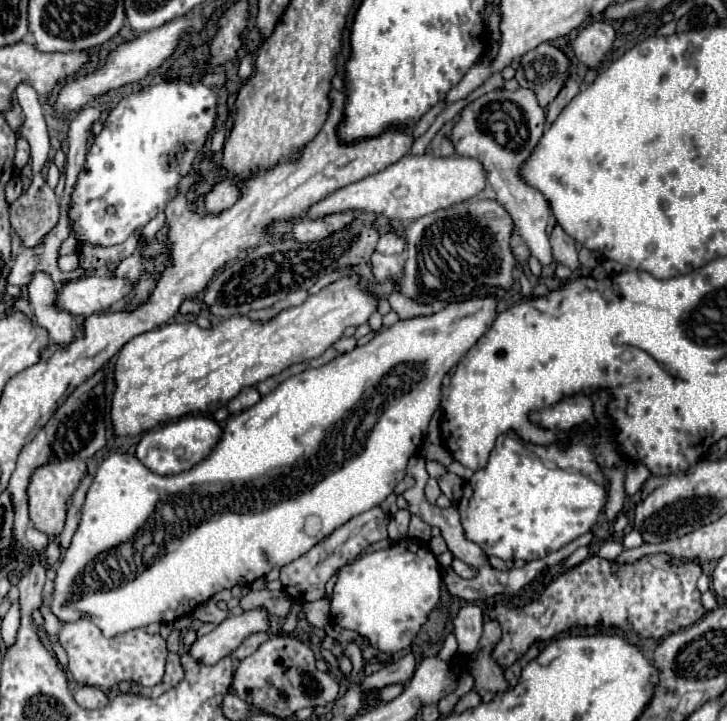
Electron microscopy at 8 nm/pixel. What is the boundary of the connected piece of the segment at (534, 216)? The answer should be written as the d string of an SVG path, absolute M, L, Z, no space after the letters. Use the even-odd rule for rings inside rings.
M497 89L487 95L481 95L473 103L469 103L461 111L459 121L447 133L447 139L453 143L457 155L481 159L481 163L485 163L487 183L495 189L497 201L513 217L515 230L511 243L513 244L513 253L519 259L517 270L520 274L521 294L524 298L533 296L533 287L530 282L527 282L524 275L523 263L529 257L535 257L541 265L549 265L553 261L549 237L545 233L545 227L547 227L547 221L551 215L549 203L545 203L545 197L539 191L533 191L533 187L525 185L525 181L517 175L517 167L521 167L521 163L531 155L533 147L537 145L539 137L543 135L543 127L545 127L545 113L539 107L533 91L529 91L529 89L517 89L517 91ZM499 123L505 125L503 131L499 131Z

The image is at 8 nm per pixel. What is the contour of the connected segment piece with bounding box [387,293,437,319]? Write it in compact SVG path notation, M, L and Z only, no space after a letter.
M397 293L389 295L387 301L391 303L391 307L399 315L399 319L413 319L413 317L423 317L423 315L433 315L437 311L435 305L419 305L413 299L405 299L403 295L397 295Z

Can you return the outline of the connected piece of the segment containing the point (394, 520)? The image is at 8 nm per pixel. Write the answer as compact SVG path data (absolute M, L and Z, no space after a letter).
M399 509L389 521L389 539L399 541L407 537L407 527L411 521L411 513L407 509Z

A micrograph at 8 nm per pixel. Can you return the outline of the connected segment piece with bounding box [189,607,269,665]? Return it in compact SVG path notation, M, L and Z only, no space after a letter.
M263 607L243 611L241 615L229 615L211 633L199 637L191 645L191 655L205 665L213 665L219 659L231 655L251 633L269 629L269 613Z

